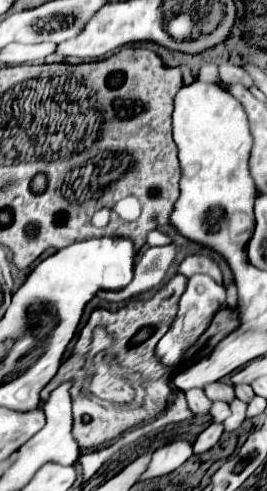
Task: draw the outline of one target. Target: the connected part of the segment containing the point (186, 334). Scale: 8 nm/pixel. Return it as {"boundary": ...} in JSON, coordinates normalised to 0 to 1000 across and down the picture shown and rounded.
{"boundary":[[[727,560],[719,568],[704,568],[704,585],[689,593],[689,601],[674,605],[667,635],[637,674],[599,690],[592,707],[584,707],[584,723],[599,727],[599,735],[629,747],[659,743],[674,735],[674,727],[742,695],[742,686],[779,670],[794,646],[846,621],[846,589],[831,580],[816,580],[809,572],[794,572],[794,564],[779,560]]]}

